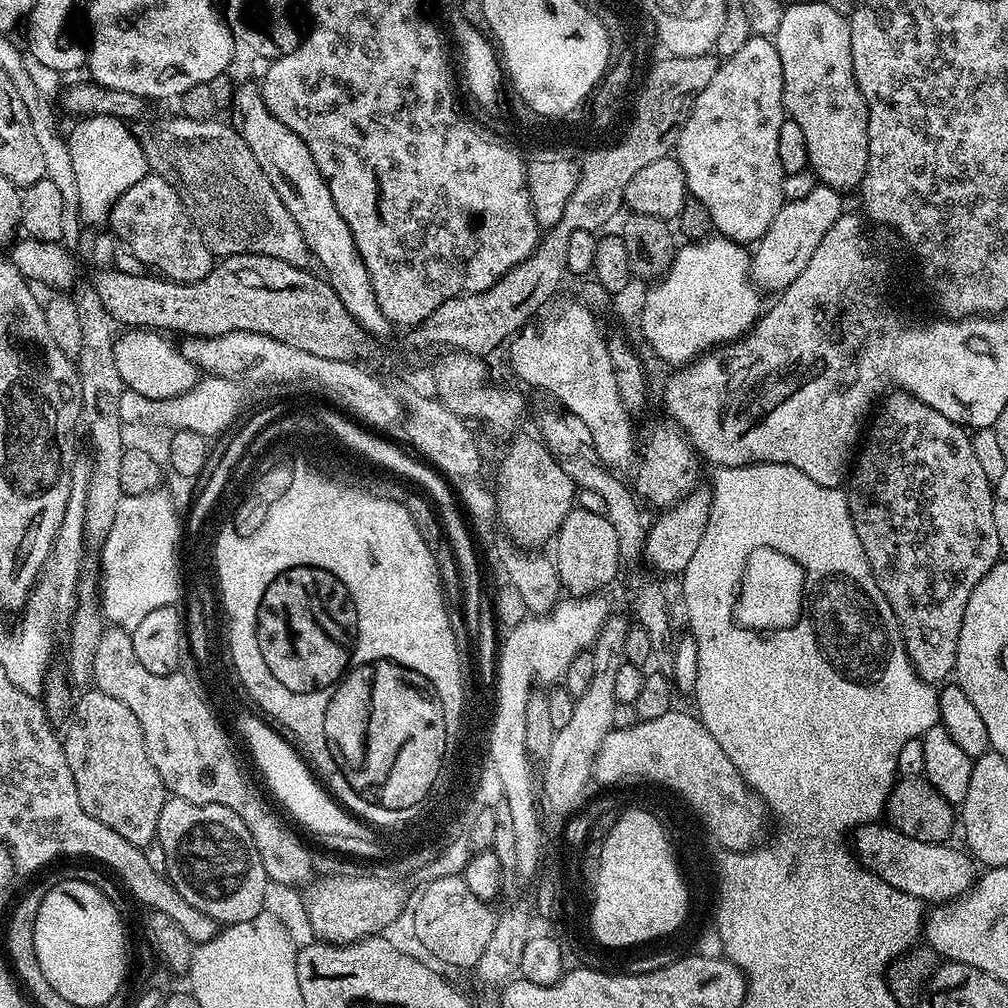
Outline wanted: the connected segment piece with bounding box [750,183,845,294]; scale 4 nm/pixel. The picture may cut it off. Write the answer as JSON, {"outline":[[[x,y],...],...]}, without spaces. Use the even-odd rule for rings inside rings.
{"outline":[[[817,183],[807,198],[783,204],[774,222],[770,222],[770,230],[766,230],[762,239],[756,241],[751,253],[750,275],[757,289],[765,293],[779,293],[788,288],[790,282],[794,282],[794,278],[802,274],[802,270],[806,270],[810,258],[814,258],[814,250],[818,250],[822,238],[826,238],[826,230],[830,230],[830,226],[834,226],[834,222],[838,222],[838,218],[845,211],[844,199],[836,189]]]}

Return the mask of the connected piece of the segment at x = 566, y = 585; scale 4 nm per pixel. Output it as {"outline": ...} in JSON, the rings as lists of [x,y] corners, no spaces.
{"outline":[[[579,506],[573,507],[560,524],[560,530],[554,537],[555,544],[554,561],[557,573],[560,575],[560,587],[569,597],[583,598],[599,593],[615,578],[616,571],[621,571],[617,535],[614,534],[614,529],[610,526],[606,516],[590,514],[590,510],[582,510]]]}

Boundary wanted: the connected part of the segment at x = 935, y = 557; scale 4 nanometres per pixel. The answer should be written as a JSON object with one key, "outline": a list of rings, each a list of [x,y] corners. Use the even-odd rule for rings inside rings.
{"outline":[[[899,390],[887,395],[879,408],[867,429],[866,439],[855,457],[854,467],[846,480],[848,509],[850,510],[850,518],[854,522],[854,534],[858,534],[858,542],[862,542],[862,550],[866,550],[870,570],[878,582],[878,590],[882,590],[886,602],[890,602],[890,610],[894,610],[894,618],[900,627],[900,633],[904,639],[904,649],[908,652],[910,662],[916,673],[926,683],[936,686],[947,681],[955,673],[958,634],[962,630],[966,602],[970,602],[970,594],[974,594],[974,586],[978,586],[978,582],[982,582],[982,578],[986,578],[986,574],[1002,556],[998,542],[998,530],[994,527],[994,506],[992,505],[994,484],[990,476],[988,480],[988,472],[984,469],[984,464],[980,461],[980,456],[976,453],[971,438],[967,436],[969,433],[954,421],[950,421],[940,412],[936,412],[934,408],[926,405],[919,398]],[[892,397],[895,400],[900,400],[900,404],[892,404]]]}

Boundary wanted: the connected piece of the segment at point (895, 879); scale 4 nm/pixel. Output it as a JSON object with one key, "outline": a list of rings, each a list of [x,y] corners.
{"outline":[[[884,822],[862,824],[850,836],[850,847],[862,867],[869,868],[876,876],[880,876],[883,882],[889,883],[890,886],[896,887],[918,900],[923,902],[932,900],[933,905],[958,899],[974,883],[974,875],[972,876],[973,857],[967,851],[961,850],[959,852],[958,849],[951,848],[950,845],[951,843],[948,842],[943,844],[918,842],[918,838],[910,838],[906,834],[902,834],[897,828],[893,828]]]}

